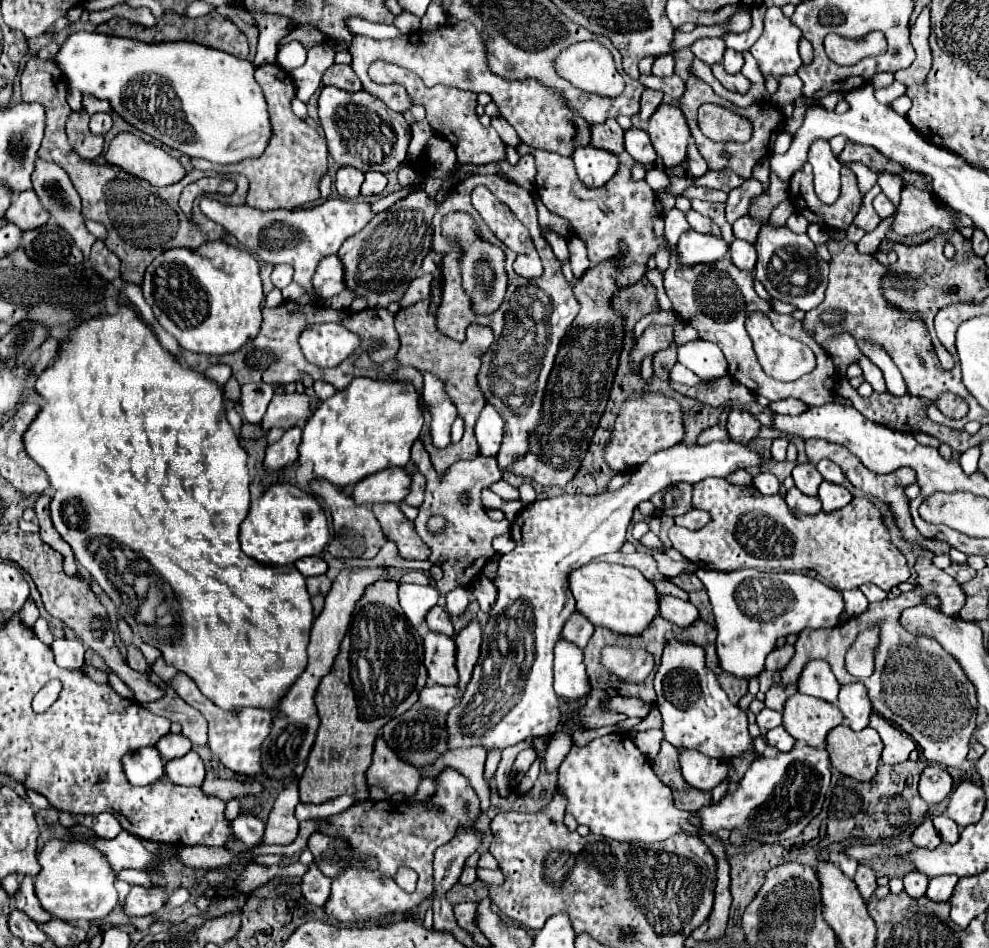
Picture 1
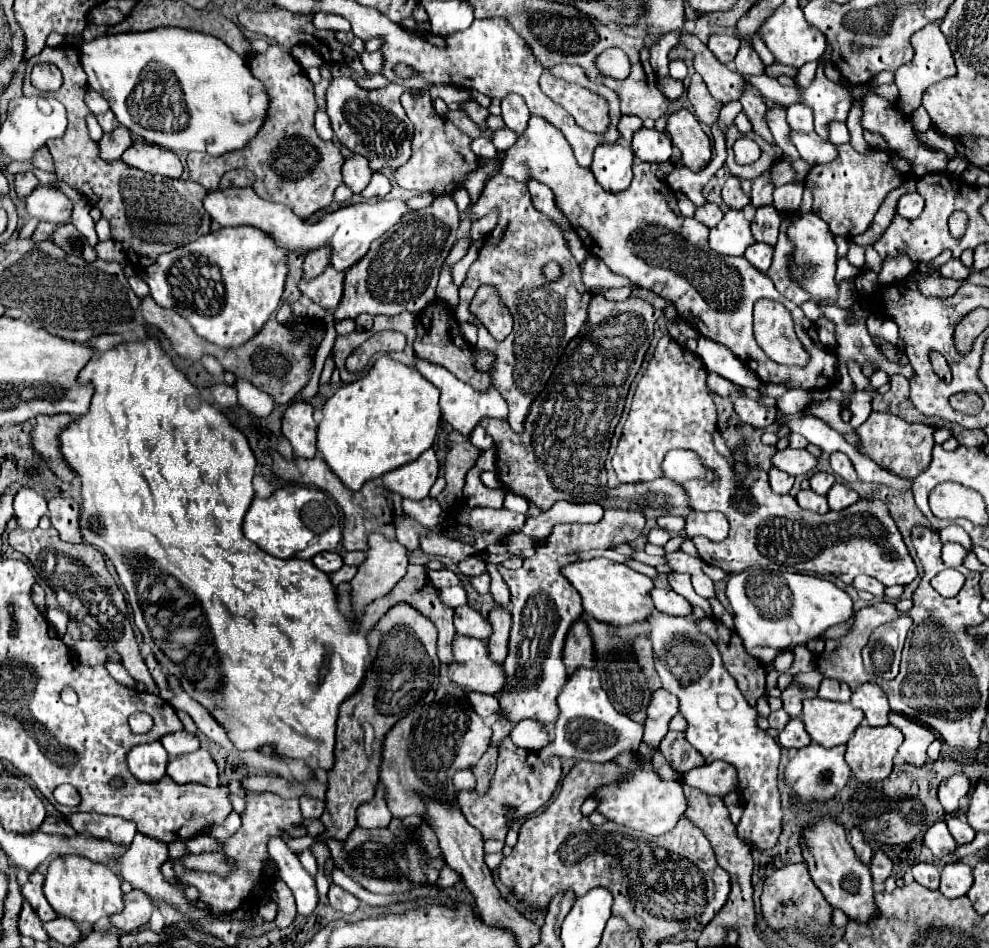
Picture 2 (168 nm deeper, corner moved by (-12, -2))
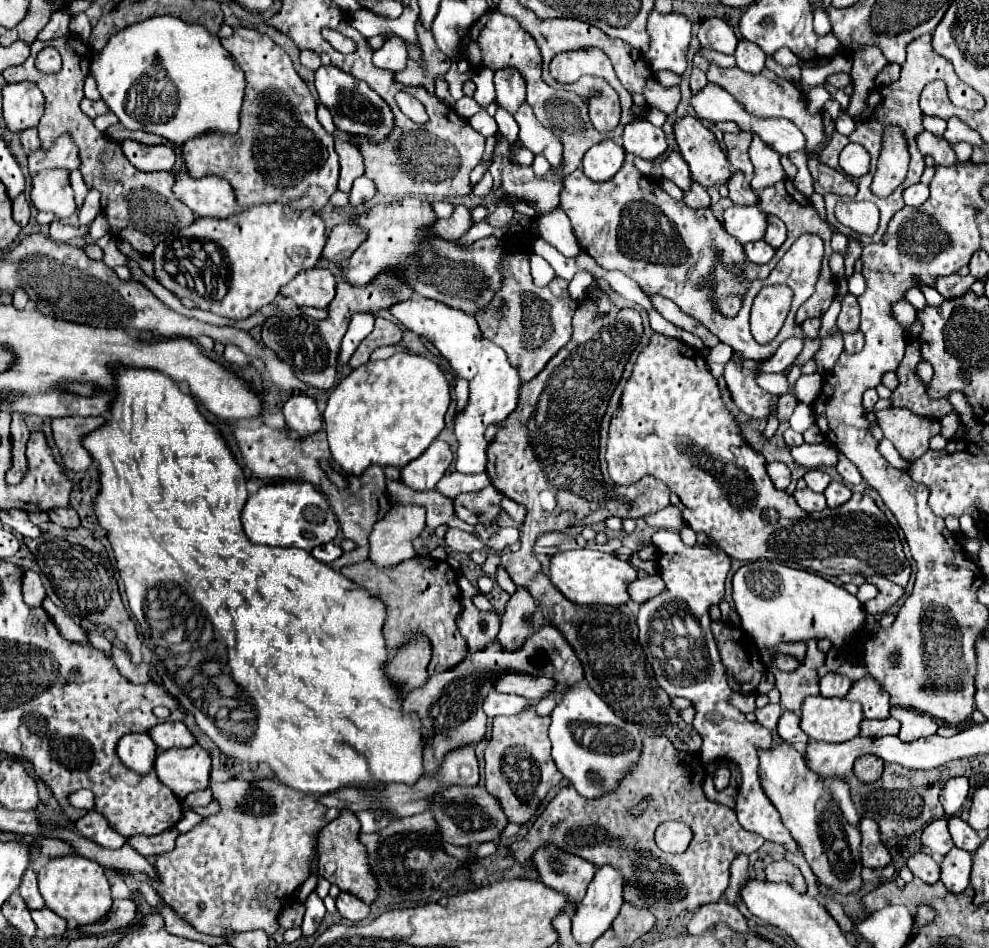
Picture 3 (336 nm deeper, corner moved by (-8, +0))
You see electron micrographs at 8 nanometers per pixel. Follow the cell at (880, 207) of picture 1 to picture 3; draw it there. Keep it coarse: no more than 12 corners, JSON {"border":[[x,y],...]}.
{"border":[[923,183],[907,187],[905,205],[919,207],[929,197],[929,187]]}

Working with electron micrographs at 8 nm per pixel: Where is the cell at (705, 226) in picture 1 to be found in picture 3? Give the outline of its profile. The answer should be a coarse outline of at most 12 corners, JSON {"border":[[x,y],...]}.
{"border":[[699,183],[683,199],[691,209],[707,209],[709,193]]}

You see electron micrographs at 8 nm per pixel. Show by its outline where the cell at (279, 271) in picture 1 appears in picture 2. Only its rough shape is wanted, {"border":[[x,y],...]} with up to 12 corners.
{"border":[[331,247],[311,251],[303,263],[303,277],[319,275],[331,263]]}

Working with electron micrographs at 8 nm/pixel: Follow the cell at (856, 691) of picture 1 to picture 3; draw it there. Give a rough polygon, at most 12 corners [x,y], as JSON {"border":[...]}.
{"border":[[863,677],[847,693],[865,719],[889,717],[889,693]]}

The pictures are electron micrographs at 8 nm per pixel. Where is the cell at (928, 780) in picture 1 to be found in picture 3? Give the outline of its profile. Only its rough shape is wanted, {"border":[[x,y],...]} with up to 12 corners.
{"border":[[951,777],[939,799],[947,815],[963,807],[967,777]]}

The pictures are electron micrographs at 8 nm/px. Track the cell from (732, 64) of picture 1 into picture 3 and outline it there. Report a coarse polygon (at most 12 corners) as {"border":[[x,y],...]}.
{"border":[[739,41],[735,59],[739,69],[761,73],[765,53],[755,43]]}

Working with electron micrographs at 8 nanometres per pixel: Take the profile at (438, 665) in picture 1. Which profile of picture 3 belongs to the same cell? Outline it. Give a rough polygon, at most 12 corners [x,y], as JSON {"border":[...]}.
{"border":[[515,673],[499,675],[495,691],[541,699],[553,689],[551,679]]}

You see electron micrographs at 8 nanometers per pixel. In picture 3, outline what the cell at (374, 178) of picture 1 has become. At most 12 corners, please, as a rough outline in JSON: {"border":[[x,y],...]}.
{"border":[[363,175],[353,183],[351,205],[371,199],[375,183]]}

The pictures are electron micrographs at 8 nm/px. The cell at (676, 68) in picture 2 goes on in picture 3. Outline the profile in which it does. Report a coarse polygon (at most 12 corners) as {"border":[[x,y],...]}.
{"border":[[681,13],[649,17],[653,71],[683,75],[691,21]]}

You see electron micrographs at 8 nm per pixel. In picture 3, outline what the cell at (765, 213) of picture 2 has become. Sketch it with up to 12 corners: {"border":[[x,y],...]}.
{"border":[[767,215],[767,231],[763,239],[773,249],[783,245],[783,221],[775,215]]}

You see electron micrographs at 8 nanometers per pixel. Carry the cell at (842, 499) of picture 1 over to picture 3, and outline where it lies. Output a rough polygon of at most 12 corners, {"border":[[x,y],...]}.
{"border":[[831,481],[823,495],[829,507],[843,505],[853,493]]}

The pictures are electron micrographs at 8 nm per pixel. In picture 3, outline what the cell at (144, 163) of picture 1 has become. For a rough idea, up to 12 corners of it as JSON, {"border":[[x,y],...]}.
{"border":[[121,143],[139,171],[171,171],[175,153],[169,145]]}

